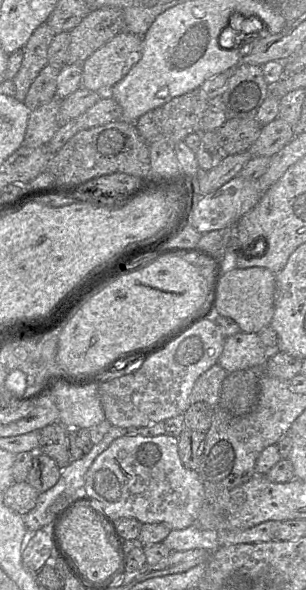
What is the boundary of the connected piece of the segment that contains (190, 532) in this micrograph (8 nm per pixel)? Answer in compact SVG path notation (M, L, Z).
M194 524L185 529L172 529L162 543L172 552L206 549L214 553L220 547L220 533Z

